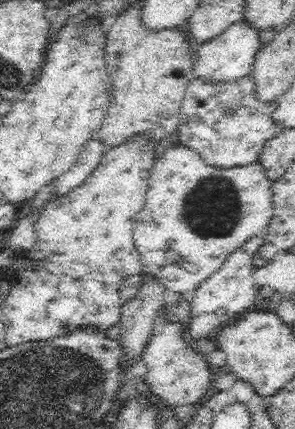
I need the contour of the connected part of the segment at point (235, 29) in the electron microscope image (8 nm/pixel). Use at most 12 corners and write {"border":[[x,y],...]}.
{"border":[[245,16],[201,43],[197,76],[253,75],[259,31]]}

